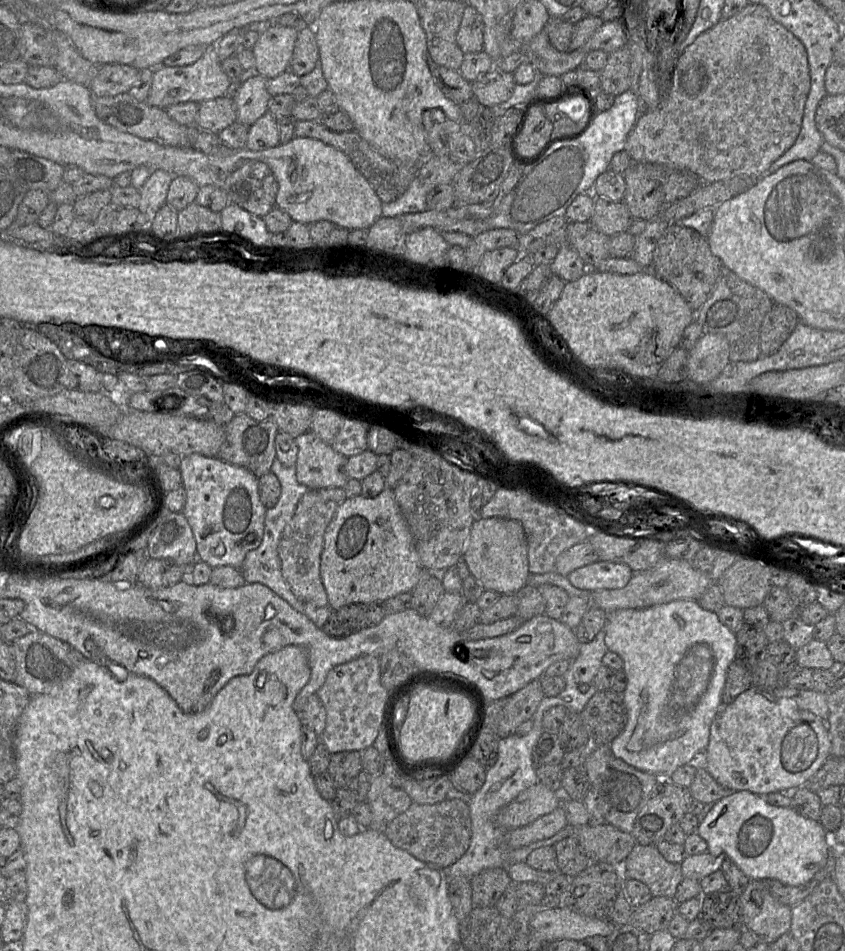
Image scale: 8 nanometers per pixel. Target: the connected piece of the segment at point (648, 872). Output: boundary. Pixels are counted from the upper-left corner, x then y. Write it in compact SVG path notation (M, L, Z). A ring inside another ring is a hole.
M638 845L632 848L621 865L624 879L645 884L653 897L674 898L684 878L680 864L668 862L655 845Z

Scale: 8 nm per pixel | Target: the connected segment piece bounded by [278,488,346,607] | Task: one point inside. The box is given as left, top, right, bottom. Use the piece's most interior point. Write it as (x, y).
(300, 547)

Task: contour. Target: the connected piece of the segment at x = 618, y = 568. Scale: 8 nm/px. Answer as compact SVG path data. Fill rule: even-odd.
M598 560L575 569L567 578L574 587L593 592L601 589L623 588L633 574L631 568L625 564Z

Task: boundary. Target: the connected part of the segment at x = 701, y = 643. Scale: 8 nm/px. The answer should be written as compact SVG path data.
M677 599L647 608L609 613L604 626L605 644L623 660L627 685L622 699L627 709L624 730L609 744L610 752L628 765L667 778L680 766L702 764L710 726L722 708L722 691L728 667L736 660L736 633L724 625L717 612L704 609L697 599Z

